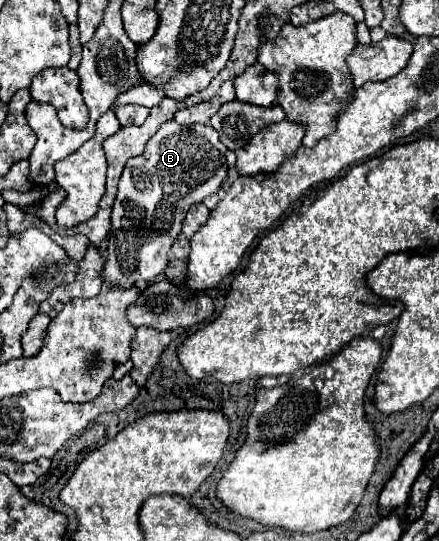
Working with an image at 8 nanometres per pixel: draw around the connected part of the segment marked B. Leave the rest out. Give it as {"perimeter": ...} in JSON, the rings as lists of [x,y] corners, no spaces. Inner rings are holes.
{"perimeter":[[[171,120],[157,130],[141,156],[127,162],[111,216],[111,226],[117,234],[109,234],[101,272],[109,290],[145,286],[167,268],[169,250],[181,232],[187,210],[219,192],[227,178],[225,152],[227,148],[211,126],[181,126]],[[163,200],[167,200],[167,208],[161,206]]]}

